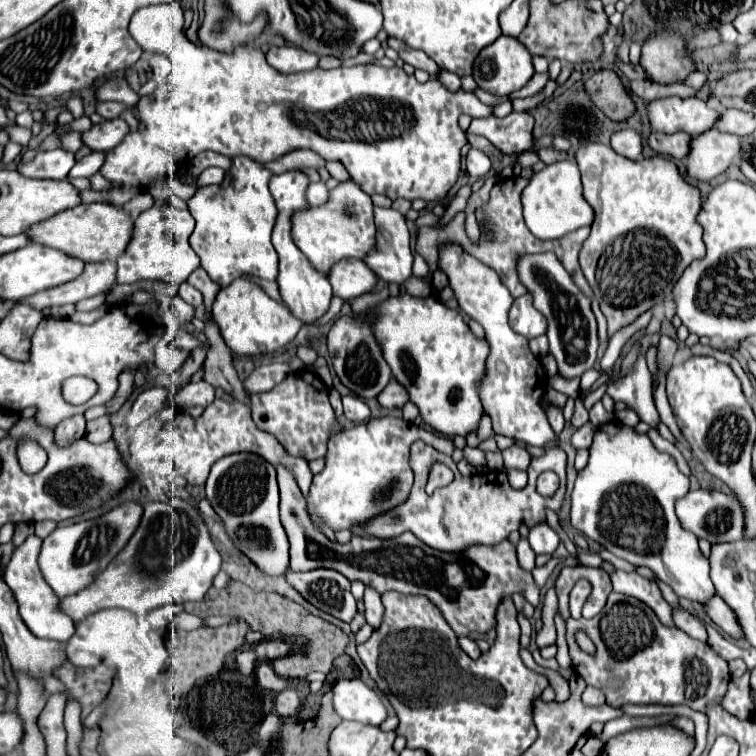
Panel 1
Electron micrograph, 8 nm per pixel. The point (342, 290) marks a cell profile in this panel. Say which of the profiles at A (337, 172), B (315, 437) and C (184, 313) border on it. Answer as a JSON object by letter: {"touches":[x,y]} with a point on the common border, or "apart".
{"A":"apart","B":"apart","C":"apart"}

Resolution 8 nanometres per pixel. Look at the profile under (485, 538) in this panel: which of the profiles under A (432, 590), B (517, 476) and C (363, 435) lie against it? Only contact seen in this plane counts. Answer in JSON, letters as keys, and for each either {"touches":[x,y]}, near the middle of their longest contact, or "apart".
{"A":{"touches":[425,542]},"B":{"touches":[511,485]},"C":{"touches":[412,482]}}

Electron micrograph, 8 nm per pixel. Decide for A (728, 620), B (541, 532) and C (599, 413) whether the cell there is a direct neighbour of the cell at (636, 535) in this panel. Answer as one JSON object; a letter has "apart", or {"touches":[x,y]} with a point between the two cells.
{"A":{"touches":[708,598]},"B":"apart","C":{"touches":[605,422]}}

